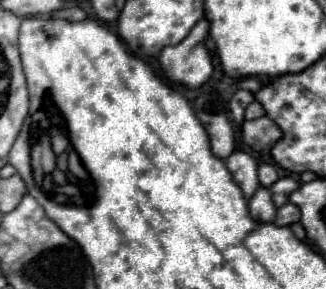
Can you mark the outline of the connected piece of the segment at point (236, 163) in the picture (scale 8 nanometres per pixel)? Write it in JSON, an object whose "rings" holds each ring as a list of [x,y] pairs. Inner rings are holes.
{"rings":[[[234,150],[234,152],[224,160],[224,164],[226,164],[226,168],[230,170],[232,178],[236,180],[236,184],[242,188],[244,196],[250,198],[250,196],[258,190],[258,186],[260,186],[260,182],[258,182],[258,172],[256,172],[256,170],[258,170],[256,158],[254,158],[252,154],[244,152],[244,150]]]}

